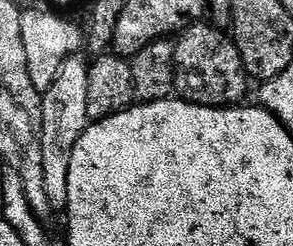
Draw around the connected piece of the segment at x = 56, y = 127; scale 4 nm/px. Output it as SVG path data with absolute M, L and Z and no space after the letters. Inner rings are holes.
M81 56L69 57L60 67L58 77L42 93L42 150L44 151L44 191L51 210L65 210L68 203L68 163L72 151L86 129L88 115L88 75L90 70Z

